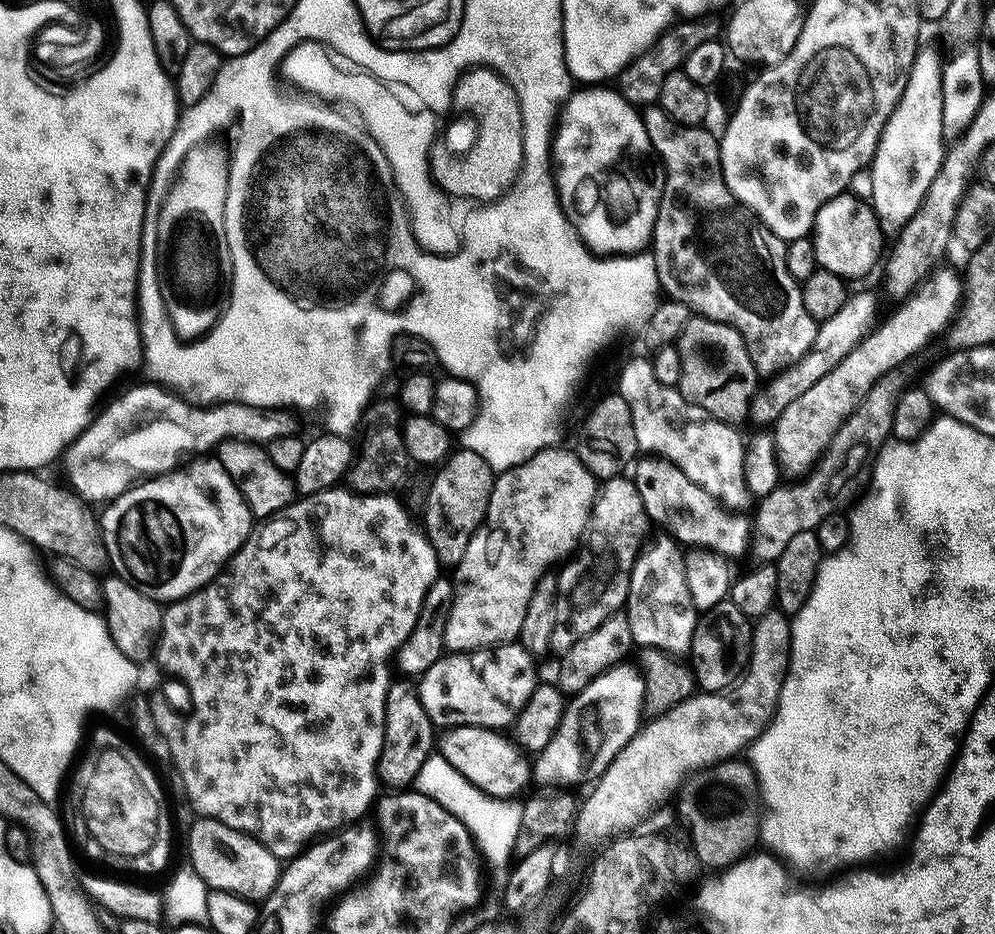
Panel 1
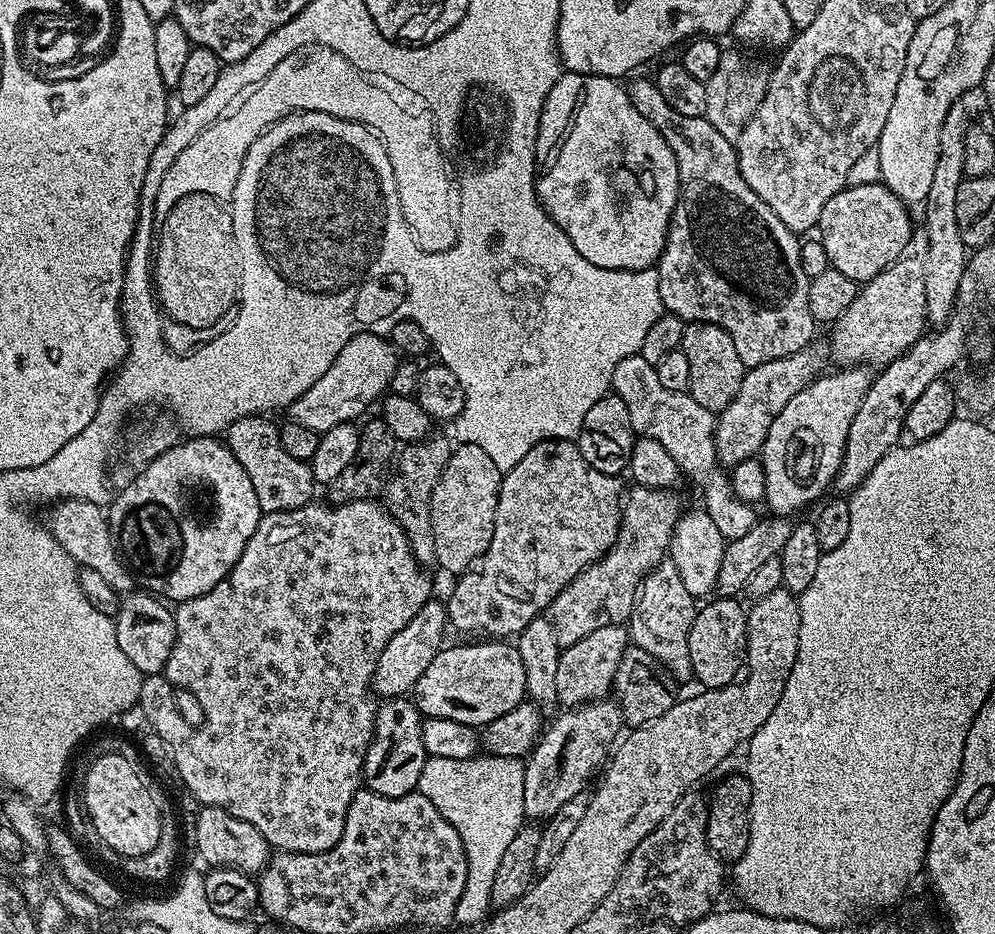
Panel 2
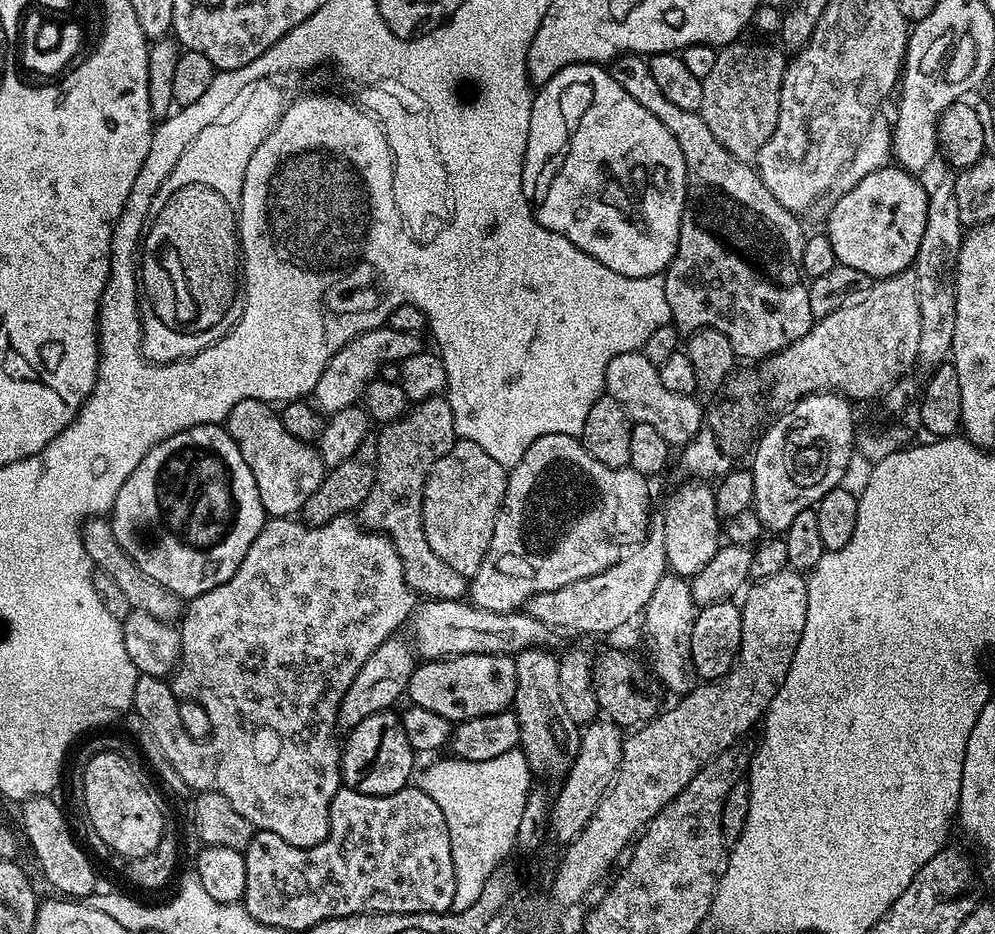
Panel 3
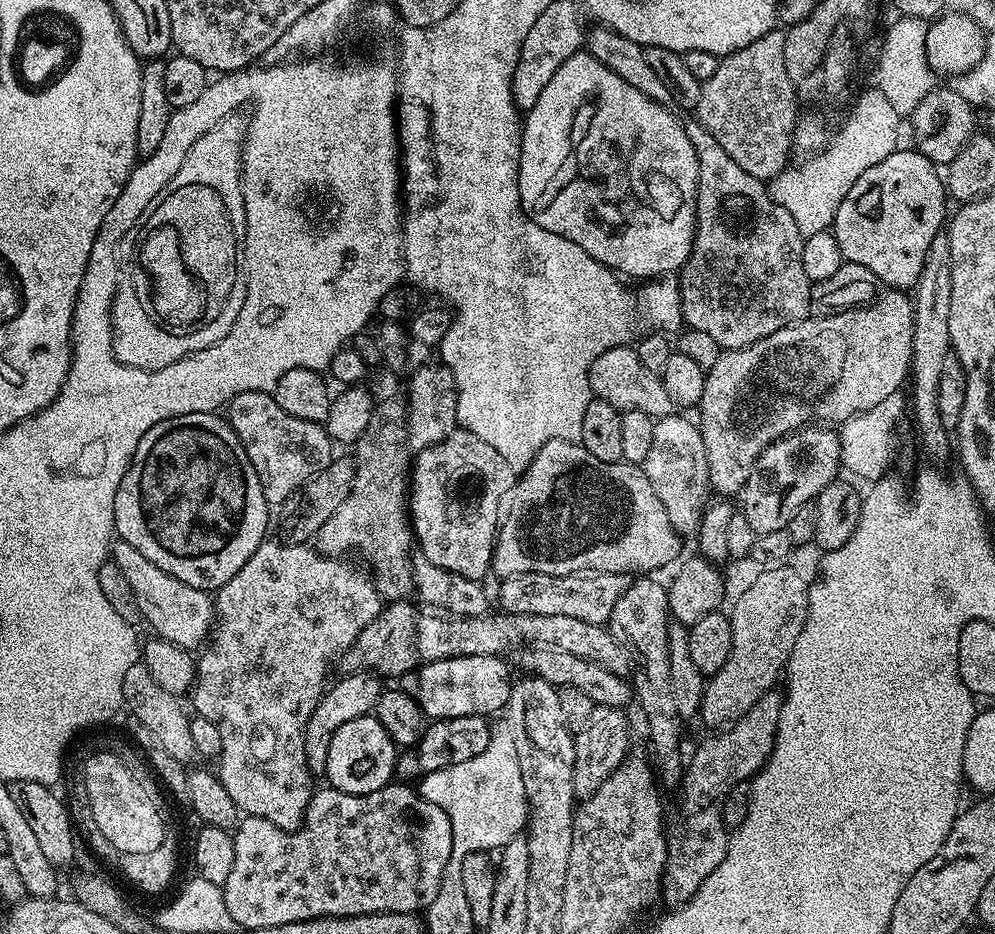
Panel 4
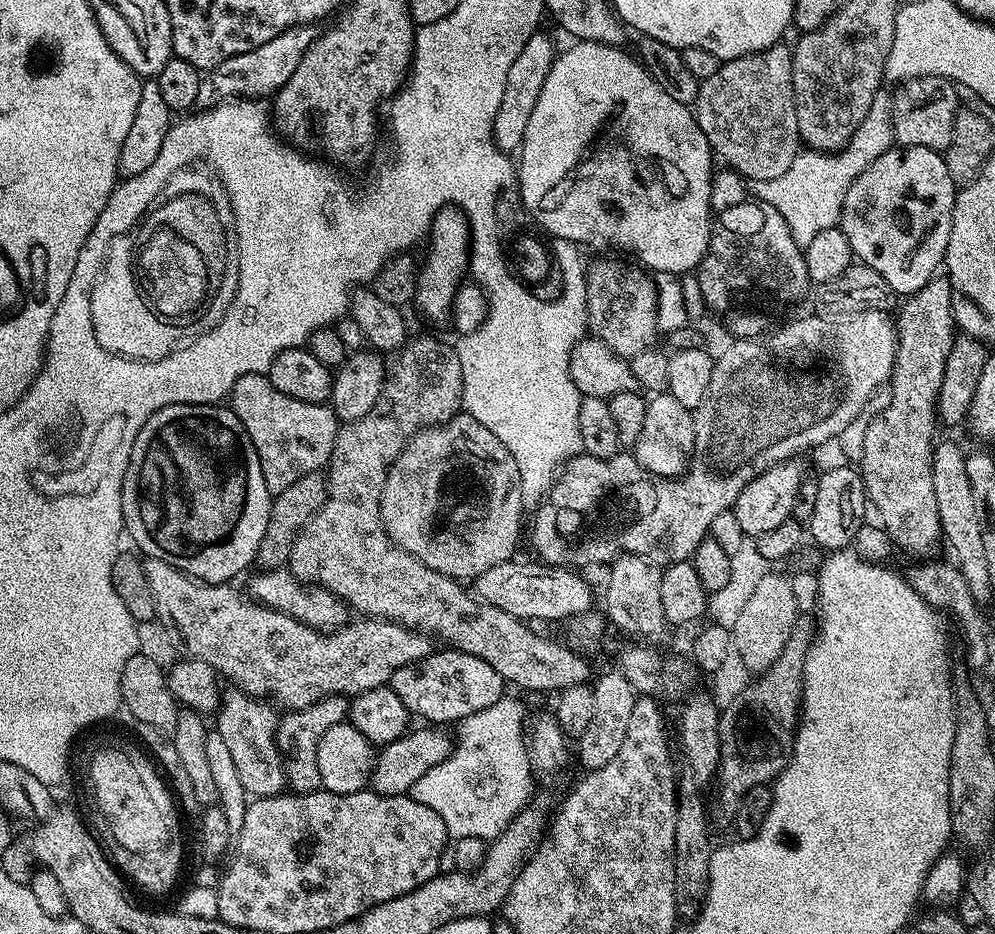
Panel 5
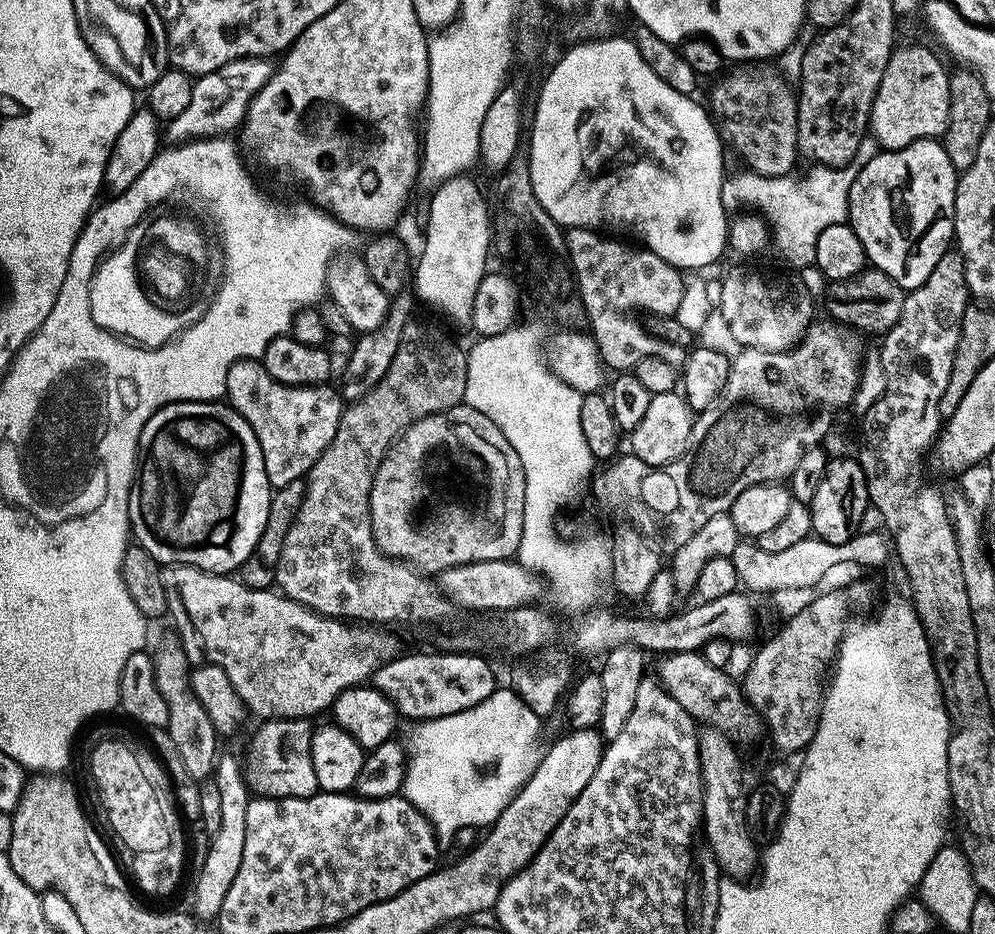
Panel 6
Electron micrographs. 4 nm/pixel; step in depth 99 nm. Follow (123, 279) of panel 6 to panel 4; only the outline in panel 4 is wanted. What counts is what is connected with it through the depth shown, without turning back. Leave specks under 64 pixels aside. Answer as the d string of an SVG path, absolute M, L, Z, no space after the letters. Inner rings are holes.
M118 266L120 269L120 281L116 287L116 296L112 299L112 352L122 362L131 368L141 368L147 372L162 370L174 362L182 359L182 340L172 338L172 334L164 334L156 330L158 324L154 324L146 314L144 306L138 302L138 286L140 278L130 274L126 266Z

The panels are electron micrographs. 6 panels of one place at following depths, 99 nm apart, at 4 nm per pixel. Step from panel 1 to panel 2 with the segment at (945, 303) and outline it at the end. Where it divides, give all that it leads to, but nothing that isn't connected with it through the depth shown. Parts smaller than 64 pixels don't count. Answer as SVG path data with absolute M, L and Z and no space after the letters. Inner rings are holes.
M848 366L836 371L840 372L832 372L829 376L821 375L801 392L794 394L794 398L790 398L790 402L786 402L786 410L782 410L782 414L778 414L778 418L774 418L774 426L770 426L770 434L762 449L762 463L766 478L763 503L768 504L769 513L791 517L792 512L798 511L799 508L804 508L807 504L812 503L815 505L825 495L823 492L835 481L840 465L844 463L850 422L854 422L854 414L858 414L858 406L864 395L868 393L874 376L873 373L868 373L871 371L864 366Z

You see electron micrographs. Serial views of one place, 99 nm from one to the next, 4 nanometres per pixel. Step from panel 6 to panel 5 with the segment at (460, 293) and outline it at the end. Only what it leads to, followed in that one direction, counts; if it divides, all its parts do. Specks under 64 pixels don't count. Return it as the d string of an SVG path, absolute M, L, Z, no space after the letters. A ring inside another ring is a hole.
M444 206L431 217L430 235L427 237L428 257L418 272L415 307L420 307L432 320L447 321L452 315L452 303L463 276L470 268L470 233L464 213L452 206ZM432 236L432 237L431 237Z

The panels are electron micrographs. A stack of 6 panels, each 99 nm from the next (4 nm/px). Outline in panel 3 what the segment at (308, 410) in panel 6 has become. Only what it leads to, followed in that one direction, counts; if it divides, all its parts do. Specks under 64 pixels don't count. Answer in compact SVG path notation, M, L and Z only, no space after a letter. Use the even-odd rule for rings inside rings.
M263 400L238 402L238 406L230 410L226 427L238 450L242 450L250 474L254 474L265 513L272 518L295 517L303 509L306 498L310 498L324 480L326 469L319 451L306 441L294 438L294 434L282 426L277 409Z

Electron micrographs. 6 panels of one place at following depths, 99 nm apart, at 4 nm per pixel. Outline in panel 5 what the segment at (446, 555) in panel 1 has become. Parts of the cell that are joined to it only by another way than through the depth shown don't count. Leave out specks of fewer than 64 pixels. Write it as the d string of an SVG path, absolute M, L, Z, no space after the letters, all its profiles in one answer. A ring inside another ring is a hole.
M464 410L457 412L454 418L450 418L444 424L439 424L433 428L424 428L416 433L412 441L402 450L402 454L398 454L398 458L390 466L384 489L386 492L382 492L380 502L386 502L386 494L388 494L388 508L386 508L386 504L380 504L380 517L384 523L384 529L388 531L388 536L402 550L406 550L410 555L418 554L420 560L420 552L424 552L424 550L428 550L428 552L456 552L454 548L464 546L466 542L468 542L468 546L472 546L468 552L466 550L460 552L462 556L458 558L458 564L454 564L454 572L456 572L456 580L458 581L474 582L482 574L486 574L486 570L490 570L490 566L505 564L507 560L511 560L517 555L516 543L520 540L520 522L523 518L525 521L526 518L526 505L522 498L518 465L514 462L514 455L510 454L510 450L486 426L476 421L474 417L469 416Z

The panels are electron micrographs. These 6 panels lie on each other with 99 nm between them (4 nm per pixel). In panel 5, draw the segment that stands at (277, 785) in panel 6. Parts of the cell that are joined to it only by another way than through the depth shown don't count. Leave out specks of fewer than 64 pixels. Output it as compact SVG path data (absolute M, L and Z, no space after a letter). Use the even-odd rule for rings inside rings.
M323 696L314 706L288 710L279 717L276 728L276 746L284 762L284 778L293 793L314 792L320 788L318 774L318 742L322 734L335 724L345 723L349 701L343 696Z

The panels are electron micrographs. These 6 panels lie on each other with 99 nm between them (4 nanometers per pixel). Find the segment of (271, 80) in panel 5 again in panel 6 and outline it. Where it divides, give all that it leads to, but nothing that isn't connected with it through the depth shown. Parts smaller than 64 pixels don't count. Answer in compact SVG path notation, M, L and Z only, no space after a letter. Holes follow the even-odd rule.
M268 58L235 60L226 66L218 66L205 76L195 77L190 94L190 103L178 118L167 121L162 136L169 145L181 146L195 140L220 138L232 134L244 123L248 102L255 98L258 90L272 77L274 64Z

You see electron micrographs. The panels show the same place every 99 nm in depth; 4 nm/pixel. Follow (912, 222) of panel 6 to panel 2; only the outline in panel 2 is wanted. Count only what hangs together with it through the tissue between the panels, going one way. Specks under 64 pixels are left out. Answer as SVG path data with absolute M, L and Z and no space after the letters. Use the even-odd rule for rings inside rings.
M883 182L848 186L844 191L834 194L834 198L826 202L818 221L818 229L820 228L818 239L826 246L829 265L842 270L846 278L857 282L874 279L879 272L886 270L904 255L914 231L914 225L912 225L911 218L908 217L907 210L909 211L905 201L894 195Z

